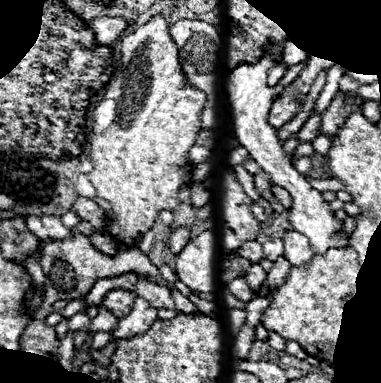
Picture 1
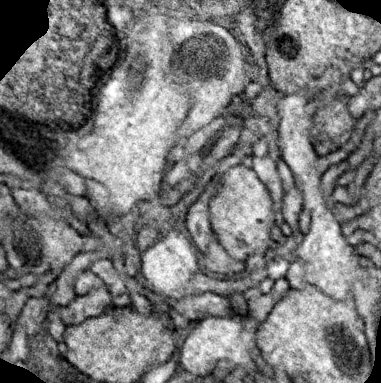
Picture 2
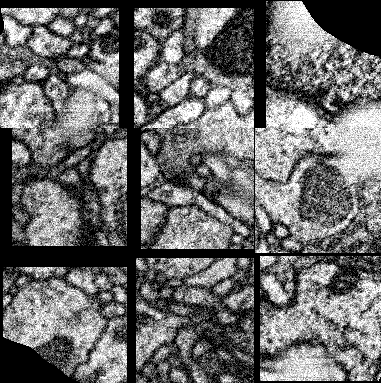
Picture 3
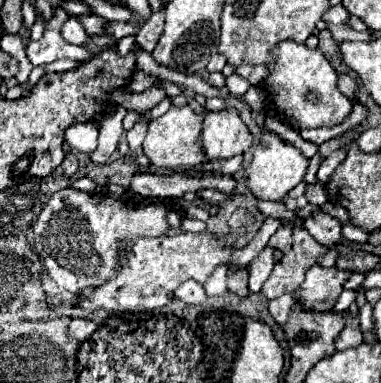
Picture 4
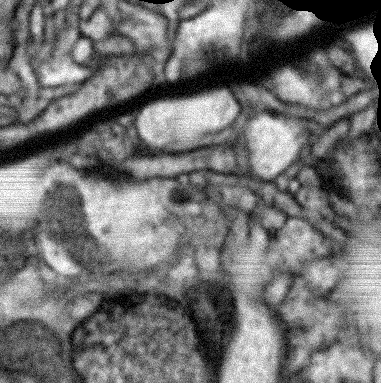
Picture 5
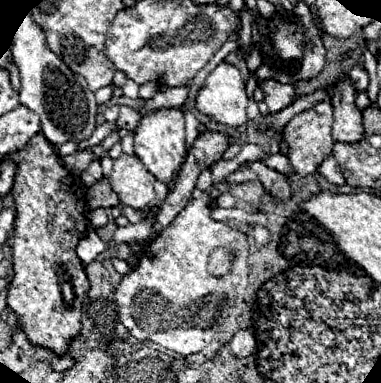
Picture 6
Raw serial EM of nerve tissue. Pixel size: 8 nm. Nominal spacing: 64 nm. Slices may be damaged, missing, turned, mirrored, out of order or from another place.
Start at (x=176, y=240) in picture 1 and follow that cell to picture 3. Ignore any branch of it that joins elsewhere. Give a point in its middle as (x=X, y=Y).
(x=151, y=139)

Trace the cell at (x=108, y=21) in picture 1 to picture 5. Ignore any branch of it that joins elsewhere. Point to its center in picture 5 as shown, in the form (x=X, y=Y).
(x=81, y=308)

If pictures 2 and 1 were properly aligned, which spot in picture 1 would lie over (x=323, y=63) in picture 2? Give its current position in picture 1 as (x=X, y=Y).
(x=273, y=37)

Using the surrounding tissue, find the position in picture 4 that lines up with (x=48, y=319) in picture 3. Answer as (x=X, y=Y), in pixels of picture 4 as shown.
(x=270, y=24)

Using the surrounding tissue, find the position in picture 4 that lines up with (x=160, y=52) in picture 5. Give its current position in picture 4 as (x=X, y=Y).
(x=151, y=31)

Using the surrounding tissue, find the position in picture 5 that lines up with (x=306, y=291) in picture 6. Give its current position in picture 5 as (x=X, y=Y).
(x=166, y=327)

